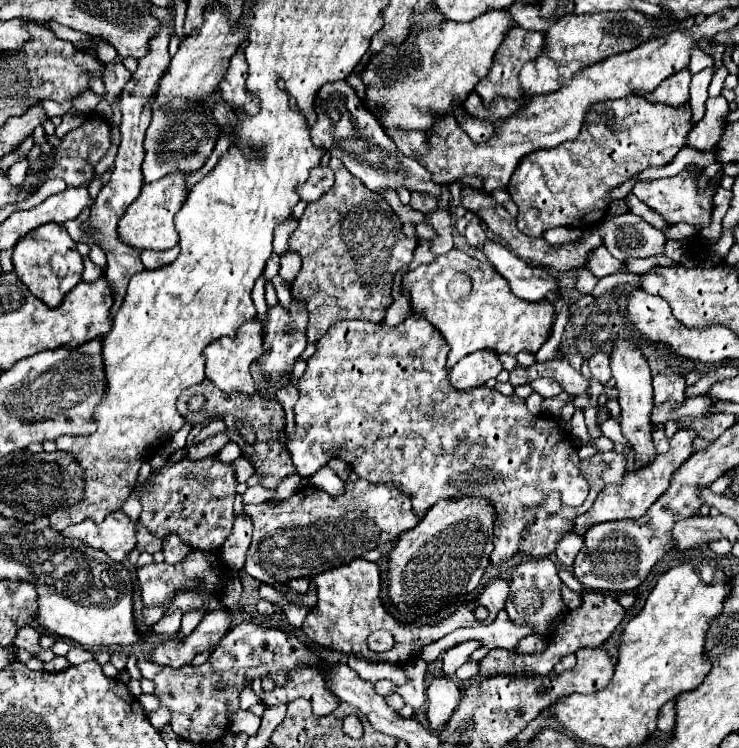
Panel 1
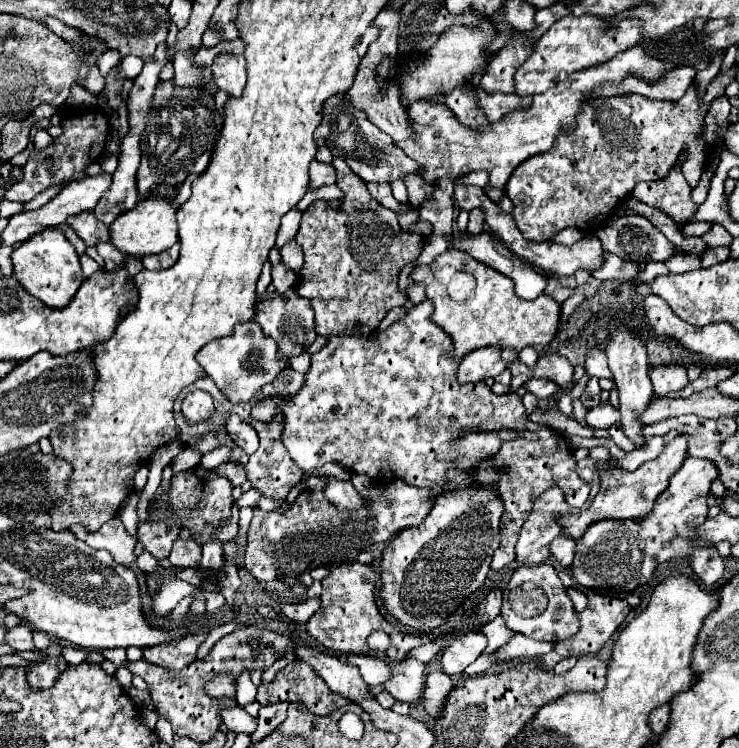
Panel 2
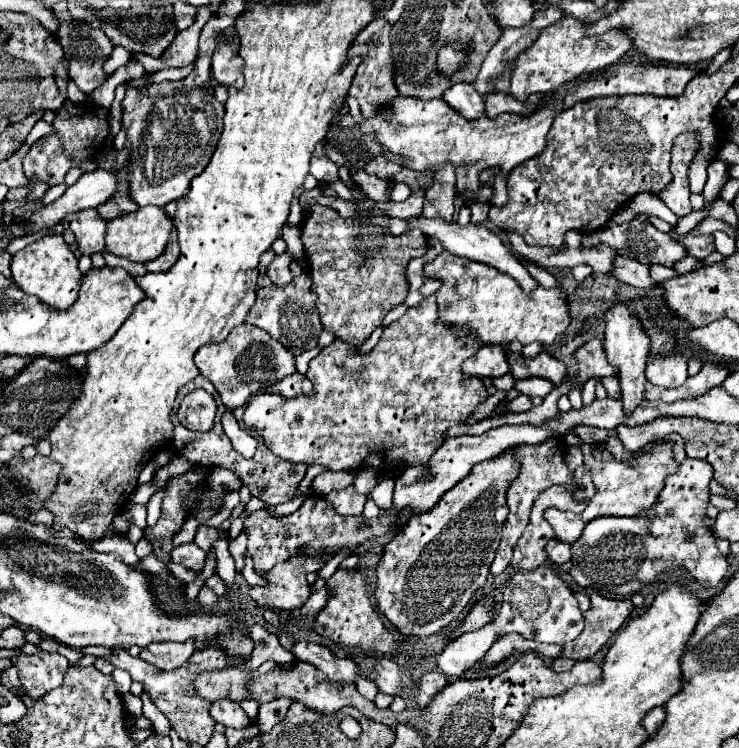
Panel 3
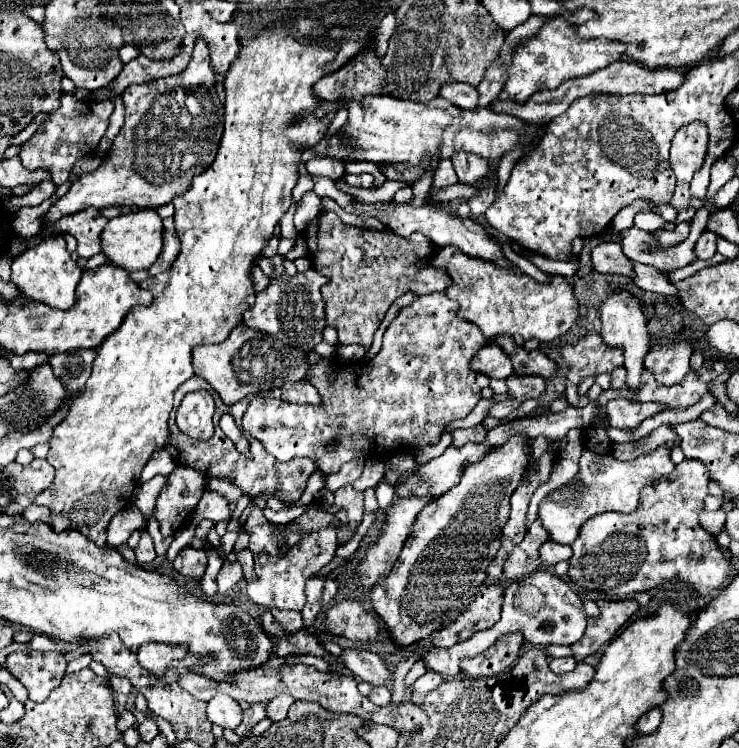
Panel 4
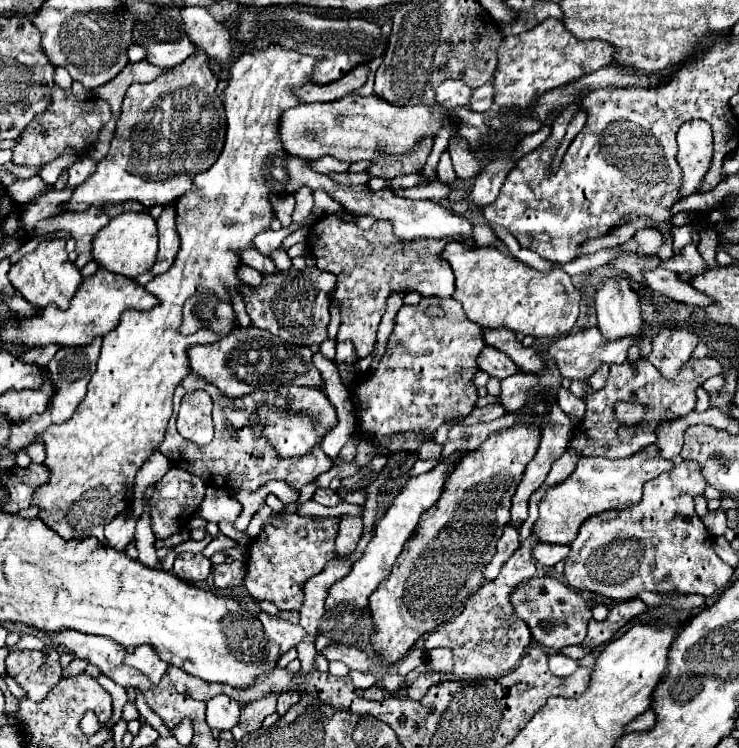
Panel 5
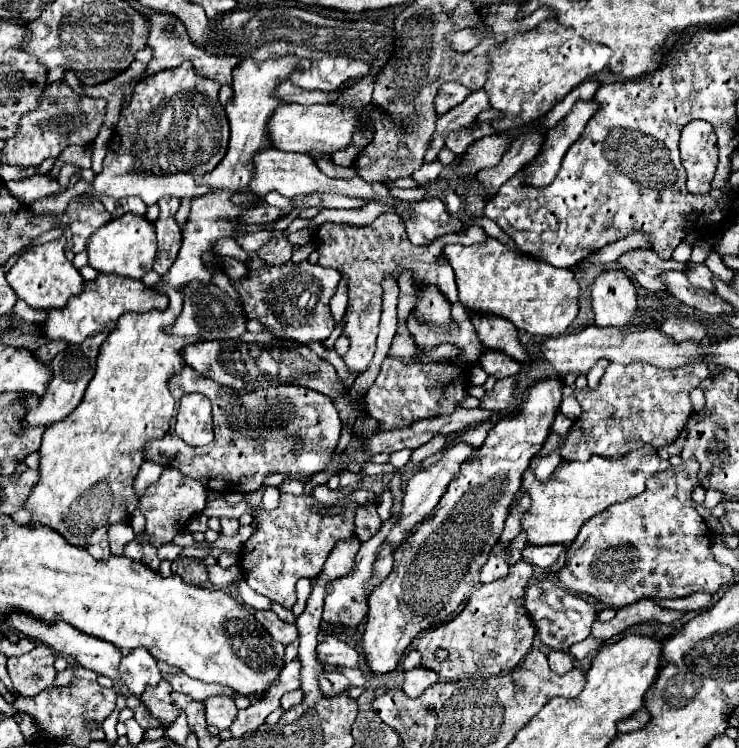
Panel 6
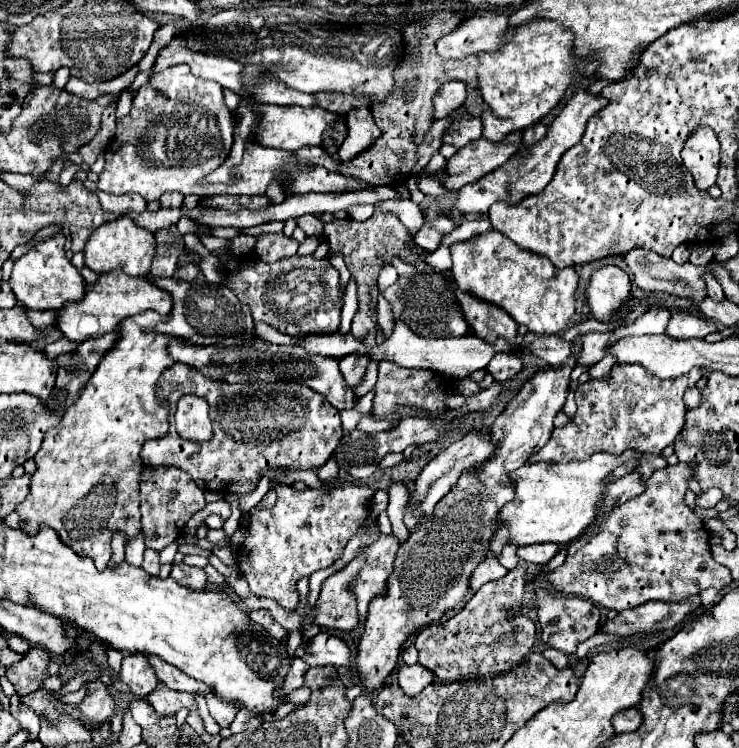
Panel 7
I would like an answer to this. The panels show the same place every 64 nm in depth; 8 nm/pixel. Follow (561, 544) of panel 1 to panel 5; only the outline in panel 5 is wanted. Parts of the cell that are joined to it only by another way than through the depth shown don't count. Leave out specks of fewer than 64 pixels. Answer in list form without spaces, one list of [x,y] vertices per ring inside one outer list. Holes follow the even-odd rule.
[[[536,544],[536,548],[532,548],[534,560],[542,566],[554,566],[556,562],[564,560],[568,556],[568,552],[570,552],[570,548],[560,546],[560,544]]]

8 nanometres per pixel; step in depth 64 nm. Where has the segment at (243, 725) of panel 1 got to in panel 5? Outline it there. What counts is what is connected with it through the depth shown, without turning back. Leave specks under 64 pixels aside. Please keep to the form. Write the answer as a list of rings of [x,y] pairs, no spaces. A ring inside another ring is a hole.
[[[214,696],[208,702],[208,710],[206,710],[206,722],[210,728],[218,728],[218,730],[230,730],[240,716],[240,706],[236,700],[232,700],[230,696]]]

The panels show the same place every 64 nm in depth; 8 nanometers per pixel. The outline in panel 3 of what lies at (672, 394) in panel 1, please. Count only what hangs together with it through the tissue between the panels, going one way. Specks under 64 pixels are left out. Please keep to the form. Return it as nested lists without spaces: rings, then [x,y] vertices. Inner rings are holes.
[[[650,354],[646,362],[646,378],[662,388],[674,388],[682,386],[688,378],[686,372],[688,358],[682,354],[670,354],[670,356],[654,356]]]

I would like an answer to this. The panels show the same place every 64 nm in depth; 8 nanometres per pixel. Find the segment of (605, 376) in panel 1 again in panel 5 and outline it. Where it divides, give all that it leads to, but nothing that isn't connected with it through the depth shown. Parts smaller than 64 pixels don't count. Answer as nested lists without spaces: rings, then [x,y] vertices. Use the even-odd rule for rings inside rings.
[[[588,328],[582,330],[578,334],[570,334],[564,338],[554,340],[548,346],[548,354],[554,360],[554,364],[558,366],[562,378],[570,378],[570,380],[586,380],[588,376],[592,376],[602,364],[622,364],[628,360],[628,348],[632,346],[632,340],[604,340],[604,336],[600,334],[598,328]]]

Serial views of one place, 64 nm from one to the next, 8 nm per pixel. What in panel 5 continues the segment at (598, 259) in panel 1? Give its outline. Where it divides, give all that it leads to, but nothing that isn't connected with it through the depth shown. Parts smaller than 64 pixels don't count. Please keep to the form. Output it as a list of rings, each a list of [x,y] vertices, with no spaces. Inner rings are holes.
[[[656,268],[652,272],[644,272],[646,278],[646,286],[666,294],[668,298],[676,300],[676,302],[684,302],[690,306],[698,306],[698,308],[706,308],[708,304],[712,304],[712,300],[708,300],[708,296],[704,296],[704,292],[692,288],[690,282],[680,280],[680,276],[672,270],[666,268]]]

